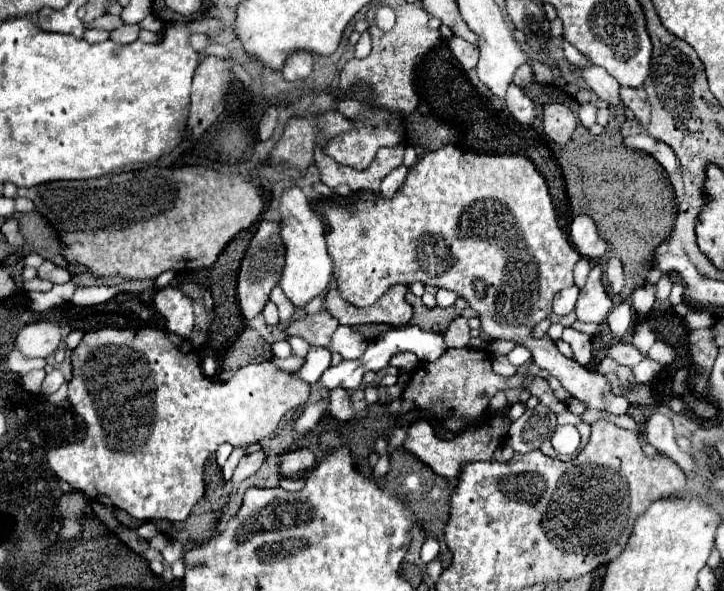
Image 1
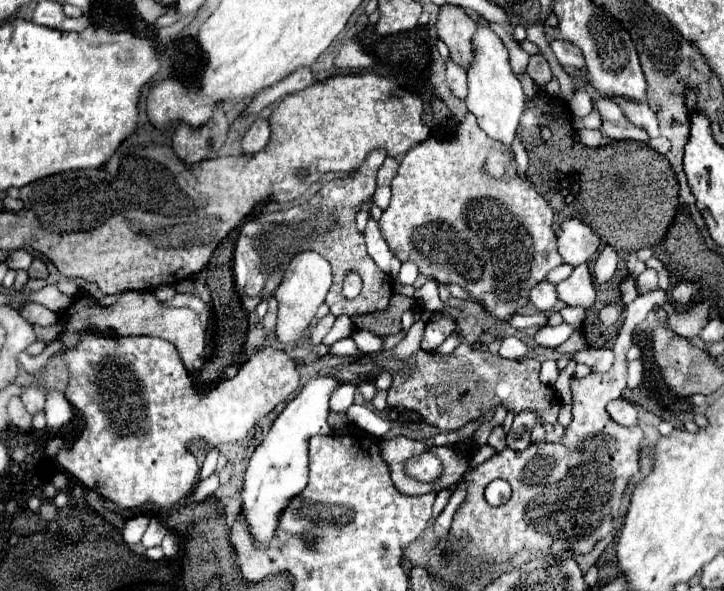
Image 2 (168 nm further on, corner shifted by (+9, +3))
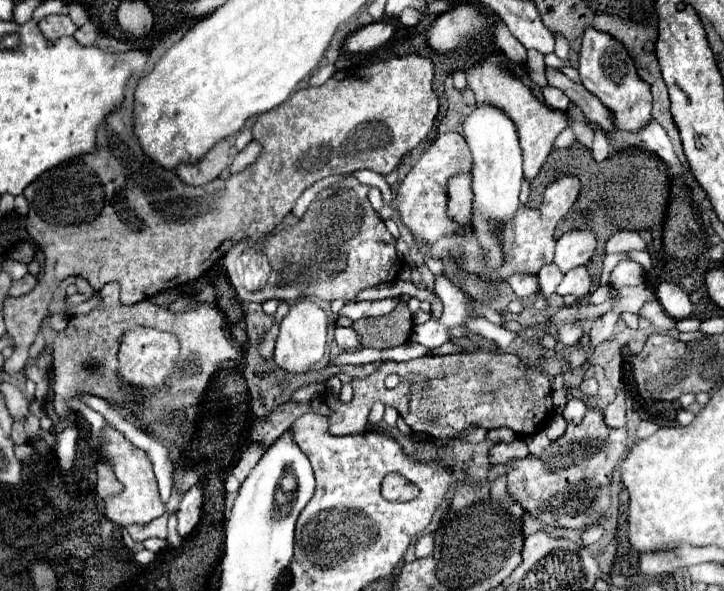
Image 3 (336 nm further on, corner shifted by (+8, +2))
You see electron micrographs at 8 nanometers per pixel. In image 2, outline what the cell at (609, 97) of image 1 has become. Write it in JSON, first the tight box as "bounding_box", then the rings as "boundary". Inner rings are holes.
{"bounding_box":[549,40,585,68],"boundary":[[[551,40],[549,42],[553,54],[557,56],[559,64],[567,64],[573,68],[585,68],[585,60],[579,52],[579,48],[575,48],[573,44],[567,44],[565,40]]]}

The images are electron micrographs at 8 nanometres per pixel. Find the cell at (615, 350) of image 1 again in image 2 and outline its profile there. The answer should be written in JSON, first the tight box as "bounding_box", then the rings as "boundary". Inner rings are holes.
{"bounding_box":[575,348,615,374],"boundary":[[[587,348],[587,350],[581,350],[575,354],[575,360],[587,364],[591,368],[591,372],[595,372],[595,374],[607,372],[613,364],[613,358],[615,358],[613,350],[609,350],[609,348],[599,348],[599,350]]]}

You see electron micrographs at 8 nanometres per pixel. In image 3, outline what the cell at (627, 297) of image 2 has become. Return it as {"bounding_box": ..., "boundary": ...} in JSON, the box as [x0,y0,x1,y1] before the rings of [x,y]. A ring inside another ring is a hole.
{"bounding_box":[610,261,644,289],"boundary":[[[622,261],[616,265],[616,269],[610,273],[610,285],[616,289],[628,287],[628,285],[642,285],[644,283],[644,269],[634,261]]]}

